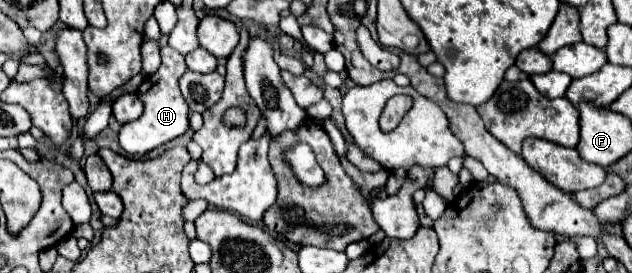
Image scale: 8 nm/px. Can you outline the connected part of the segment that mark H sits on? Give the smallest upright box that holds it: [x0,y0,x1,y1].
[119,46,189,154]

